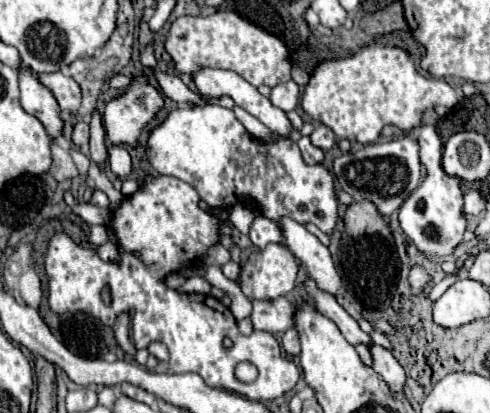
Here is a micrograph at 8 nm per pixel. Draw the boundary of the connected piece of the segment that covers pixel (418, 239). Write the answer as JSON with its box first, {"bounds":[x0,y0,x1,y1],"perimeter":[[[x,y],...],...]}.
{"bounds":[398,126,466,254],"perimeter":[[[420,126],[418,128],[418,144],[420,144],[420,162],[428,170],[428,178],[408,196],[402,204],[398,220],[404,234],[412,240],[412,244],[422,250],[424,254],[452,254],[454,248],[460,244],[462,234],[466,230],[466,220],[462,214],[462,190],[456,178],[448,176],[442,170],[442,142],[434,130],[434,126]]]}

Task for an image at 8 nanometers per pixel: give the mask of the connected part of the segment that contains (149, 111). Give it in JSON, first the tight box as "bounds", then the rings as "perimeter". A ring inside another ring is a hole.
{"bounds":[104,78,162,146],"perimeter":[[[138,78],[124,96],[110,100],[104,112],[104,130],[108,140],[120,140],[118,144],[134,146],[140,130],[162,108],[160,92],[148,84],[146,78]]]}

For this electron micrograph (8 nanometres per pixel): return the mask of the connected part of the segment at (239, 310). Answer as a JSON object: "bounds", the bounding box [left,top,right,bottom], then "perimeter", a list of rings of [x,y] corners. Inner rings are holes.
{"bounds":[228,294,252,318],"perimeter":[[[228,294],[228,298],[232,300],[232,314],[234,318],[246,318],[250,316],[252,304],[244,294]]]}

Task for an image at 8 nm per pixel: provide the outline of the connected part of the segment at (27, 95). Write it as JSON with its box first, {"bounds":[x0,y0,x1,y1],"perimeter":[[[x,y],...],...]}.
{"bounds":[18,70,64,138],"perimeter":[[[20,70],[18,72],[18,78],[20,78],[20,104],[22,108],[36,116],[50,138],[58,138],[62,134],[62,128],[64,128],[64,122],[60,118],[60,108],[58,108],[58,102],[56,98],[52,96],[52,92],[38,82],[38,78],[28,72],[28,70]]]}

